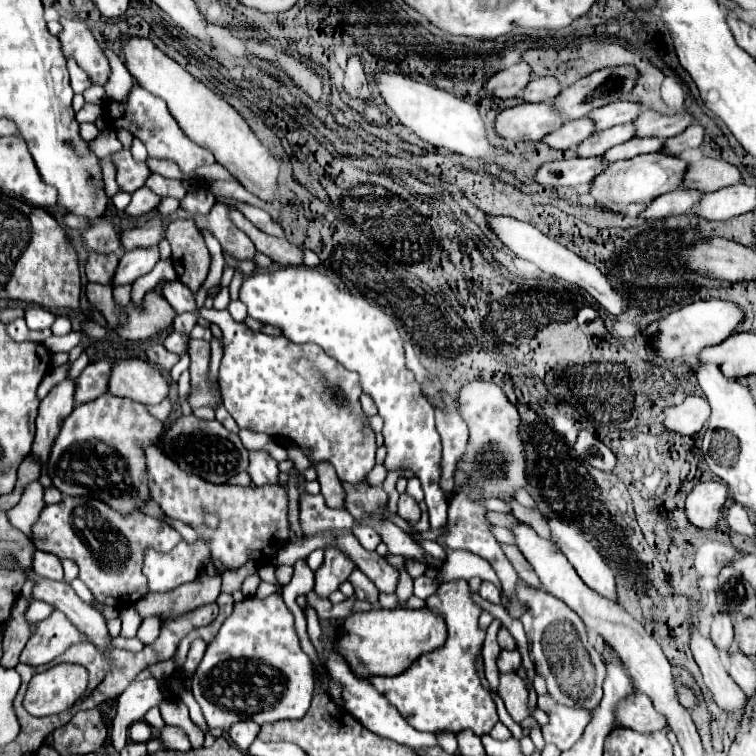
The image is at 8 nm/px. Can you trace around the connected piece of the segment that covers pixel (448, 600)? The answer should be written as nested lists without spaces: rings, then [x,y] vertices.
[[[452,580],[440,584],[440,588],[426,600],[428,606],[434,606],[438,614],[446,618],[448,640],[442,650],[434,650],[434,654],[424,654],[414,662],[406,674],[400,676],[370,676],[374,688],[386,696],[398,712],[420,732],[462,732],[472,730],[474,734],[488,734],[492,726],[498,722],[496,704],[490,692],[482,686],[476,662],[482,652],[484,636],[478,626],[480,608],[470,600],[470,588],[466,580]]]

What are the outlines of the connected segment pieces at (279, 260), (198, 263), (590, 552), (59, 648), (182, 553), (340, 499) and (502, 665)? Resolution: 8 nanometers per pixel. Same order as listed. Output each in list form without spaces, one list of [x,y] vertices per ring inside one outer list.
[[[230,208],[230,216],[232,216],[232,222],[250,236],[256,250],[270,256],[276,264],[280,264],[280,266],[284,266],[284,264],[286,266],[300,266],[302,264],[302,250],[298,246],[290,244],[286,238],[276,238],[270,234],[264,234],[250,220],[246,220],[236,208]]]
[[[176,218],[174,222],[170,222],[170,234],[166,234],[166,240],[172,246],[178,280],[182,278],[182,282],[190,286],[192,292],[198,292],[208,276],[212,262],[202,232],[190,218]]]
[[[542,514],[542,518],[550,526],[554,546],[568,558],[568,562],[574,566],[574,570],[584,580],[584,584],[596,590],[598,594],[616,600],[614,572],[604,562],[600,552],[592,546],[592,542],[584,536],[584,532],[546,514]]]
[[[54,612],[46,622],[40,622],[36,632],[30,636],[26,648],[20,654],[20,662],[28,666],[40,666],[52,662],[56,656],[64,654],[70,646],[88,642],[88,638],[70,624],[62,612]]]
[[[198,538],[194,544],[182,540],[170,552],[146,550],[144,576],[148,578],[150,594],[164,594],[184,582],[192,582],[208,558],[210,546],[204,538]]]
[[[316,466],[318,470],[318,482],[322,486],[322,496],[326,500],[326,506],[346,510],[346,492],[342,488],[340,478],[330,470],[330,466]]]
[[[500,652],[498,656],[498,670],[502,674],[516,672],[520,668],[520,654],[518,652]]]

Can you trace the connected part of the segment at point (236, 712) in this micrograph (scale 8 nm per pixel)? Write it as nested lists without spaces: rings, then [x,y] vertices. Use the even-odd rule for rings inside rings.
[[[272,594],[262,600],[256,596],[246,596],[242,602],[234,604],[232,614],[222,622],[216,638],[208,644],[204,658],[192,676],[192,694],[200,704],[210,728],[228,730],[232,724],[252,720],[260,712],[262,724],[304,718],[314,694],[314,666],[302,652],[300,638],[294,628],[294,616],[280,594]]]

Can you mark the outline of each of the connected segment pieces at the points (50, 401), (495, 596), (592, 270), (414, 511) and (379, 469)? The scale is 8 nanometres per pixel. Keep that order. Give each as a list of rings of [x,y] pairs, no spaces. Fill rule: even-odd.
[[[66,378],[50,390],[46,400],[40,402],[32,454],[38,456],[44,464],[64,418],[74,410],[74,392],[76,392],[76,380]]]
[[[482,582],[478,594],[480,594],[484,600],[492,602],[492,604],[500,604],[500,592],[498,592],[498,588],[496,588],[492,582]]]
[[[488,216],[488,228],[500,238],[500,242],[510,248],[518,258],[524,258],[524,260],[530,260],[534,262],[540,270],[548,272],[548,274],[554,274],[556,278],[560,280],[566,280],[570,284],[576,284],[580,288],[584,288],[586,292],[590,292],[598,304],[602,304],[610,314],[614,316],[620,316],[628,310],[630,302],[626,302],[626,298],[622,296],[622,292],[618,292],[610,280],[596,268],[592,266],[590,262],[586,262],[584,258],[576,256],[574,252],[570,252],[568,248],[564,248],[562,244],[550,240],[548,236],[544,236],[538,228],[526,224],[526,222],[520,222],[520,220],[514,220],[514,218],[504,218],[504,216]]]
[[[400,494],[400,500],[398,500],[398,514],[400,514],[402,518],[406,518],[408,522],[416,524],[416,522],[420,520],[420,506],[418,506],[418,502],[416,502],[412,496]]]
[[[376,464],[374,470],[366,476],[366,480],[368,480],[368,484],[380,486],[380,484],[386,480],[386,466],[384,466],[384,464]]]

